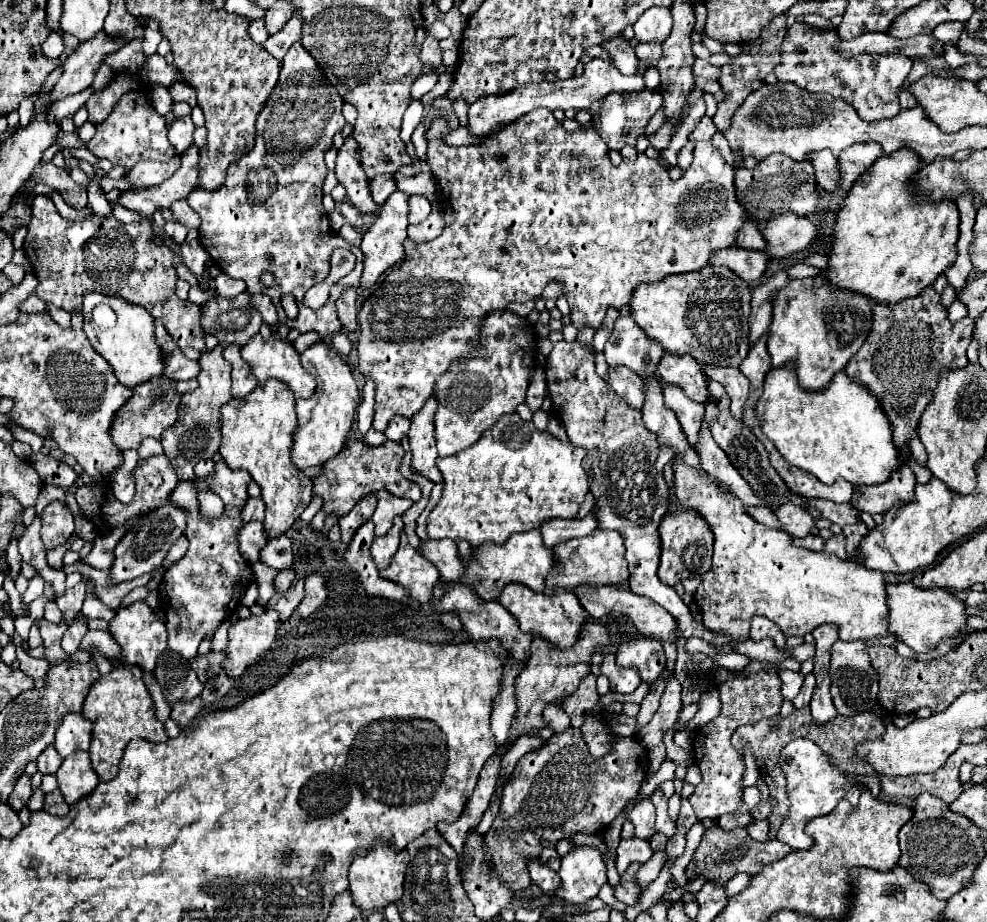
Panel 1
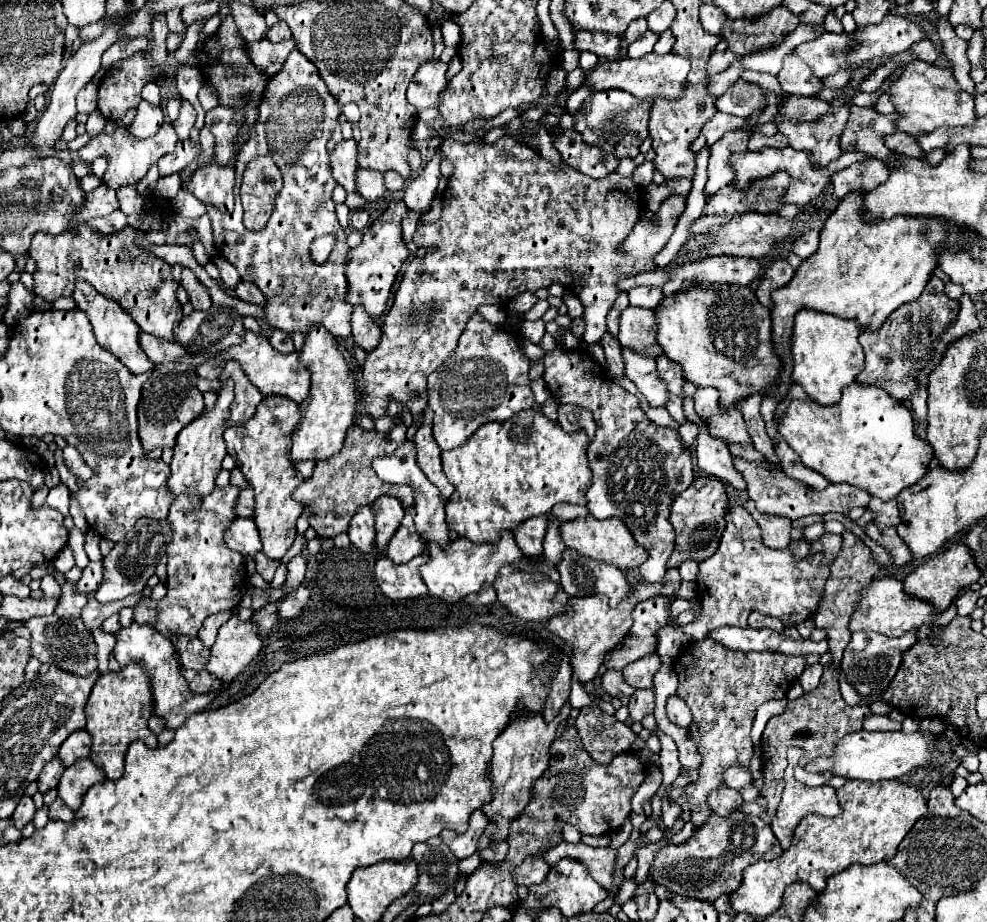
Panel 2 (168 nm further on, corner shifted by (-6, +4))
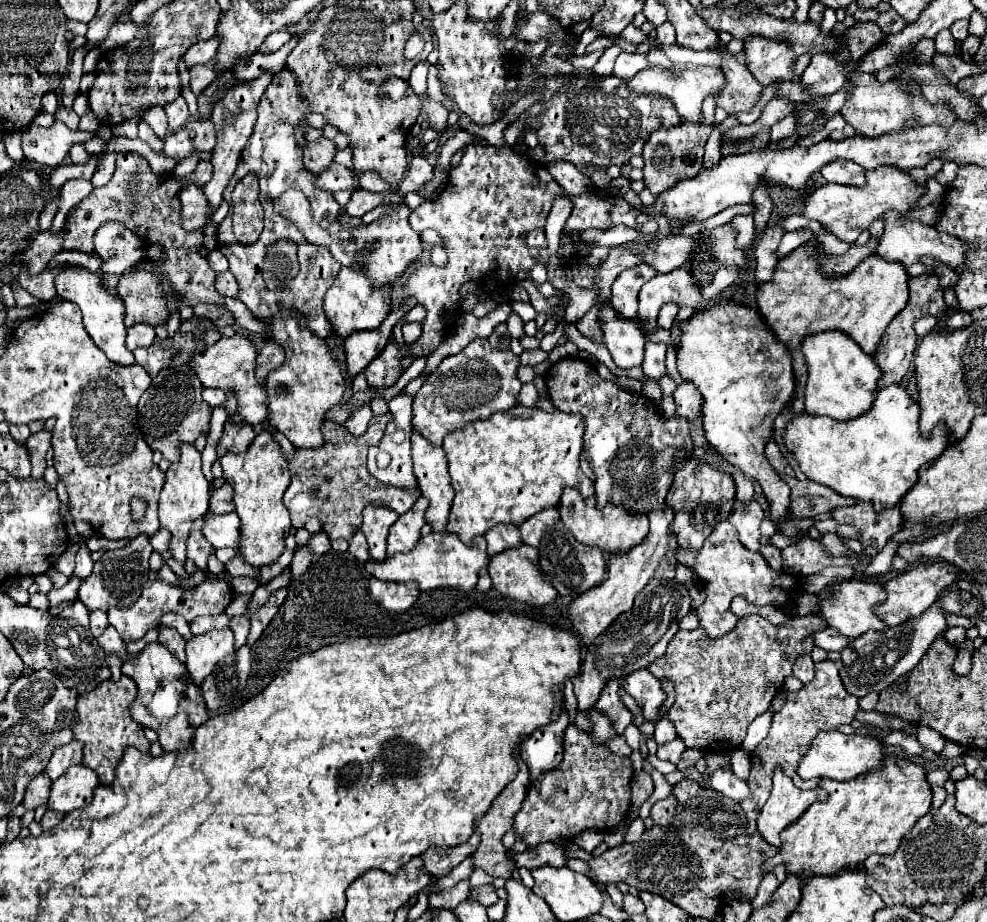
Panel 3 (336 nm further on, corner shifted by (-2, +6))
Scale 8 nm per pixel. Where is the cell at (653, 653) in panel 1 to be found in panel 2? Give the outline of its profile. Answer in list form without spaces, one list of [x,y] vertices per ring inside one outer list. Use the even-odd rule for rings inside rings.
[[[653,653],[649,657],[643,657],[623,669],[625,681],[635,689],[653,689],[653,675],[657,673],[661,661],[659,655]]]

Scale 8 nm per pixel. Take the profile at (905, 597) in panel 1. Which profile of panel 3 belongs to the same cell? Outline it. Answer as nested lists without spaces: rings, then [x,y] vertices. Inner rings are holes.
[[[851,579],[851,581],[843,581],[843,583],[835,585],[833,595],[821,603],[821,611],[825,615],[827,625],[835,627],[841,635],[845,635],[849,639],[855,639],[869,629],[875,629],[875,631],[889,629],[885,625],[885,621],[875,613],[875,607],[881,605],[885,599],[887,599],[887,591],[881,583],[869,583],[869,581],[865,583],[859,579]]]

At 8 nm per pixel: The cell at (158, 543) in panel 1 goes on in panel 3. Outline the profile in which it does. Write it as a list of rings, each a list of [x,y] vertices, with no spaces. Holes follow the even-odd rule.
[[[137,535],[133,537],[125,547],[115,551],[105,551],[99,561],[95,561],[93,573],[83,581],[83,587],[79,587],[79,601],[87,605],[89,611],[101,609],[107,611],[109,607],[129,607],[135,603],[135,599],[141,595],[143,585],[147,583],[149,575],[149,555],[153,553],[149,535]]]

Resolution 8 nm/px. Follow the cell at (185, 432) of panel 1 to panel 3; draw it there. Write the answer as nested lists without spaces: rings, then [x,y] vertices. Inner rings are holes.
[[[181,443],[181,459],[179,463],[173,463],[165,473],[165,485],[161,489],[159,497],[159,521],[161,527],[169,529],[173,533],[171,539],[171,553],[179,563],[185,563],[185,541],[189,537],[191,525],[197,517],[203,517],[209,509],[209,481],[205,479],[201,471],[201,453],[191,443]]]

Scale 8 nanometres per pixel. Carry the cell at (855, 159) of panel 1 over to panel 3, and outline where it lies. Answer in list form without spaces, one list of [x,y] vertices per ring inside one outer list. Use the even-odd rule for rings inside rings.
[[[835,161],[829,163],[827,167],[823,167],[821,175],[825,177],[827,183],[839,183],[839,185],[855,185],[855,187],[863,187],[867,183],[865,177],[867,169],[851,163],[851,161]]]

